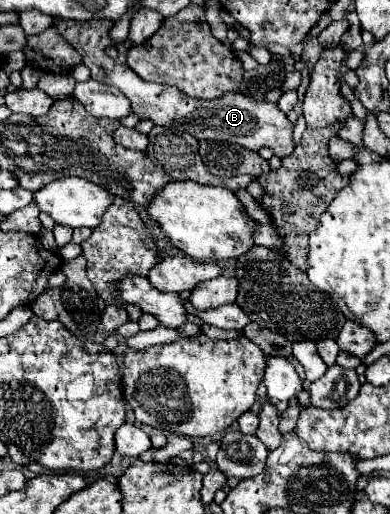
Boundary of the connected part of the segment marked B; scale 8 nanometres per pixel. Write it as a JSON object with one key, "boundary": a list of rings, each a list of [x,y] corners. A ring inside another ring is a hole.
{"boundary":[[[55,19],[53,25],[69,45],[77,49],[77,53],[83,57],[83,63],[91,69],[91,77],[121,89],[125,97],[129,97],[133,113],[141,115],[141,119],[151,119],[155,125],[173,125],[175,129],[185,129],[185,133],[193,133],[197,139],[207,139],[207,141],[227,141],[227,143],[237,143],[247,149],[261,149],[261,147],[271,147],[275,155],[287,157],[295,149],[293,141],[293,123],[287,119],[283,111],[275,103],[267,101],[253,101],[247,99],[241,93],[225,93],[223,97],[217,99],[193,99],[179,89],[173,89],[169,85],[159,85],[159,83],[147,83],[141,77],[137,77],[129,65],[125,63],[127,49],[131,47],[131,41],[125,39],[119,43],[119,57],[111,59],[105,57],[105,47],[113,43],[109,31],[113,29],[111,19],[99,19],[99,21],[69,21],[69,19]]]}

